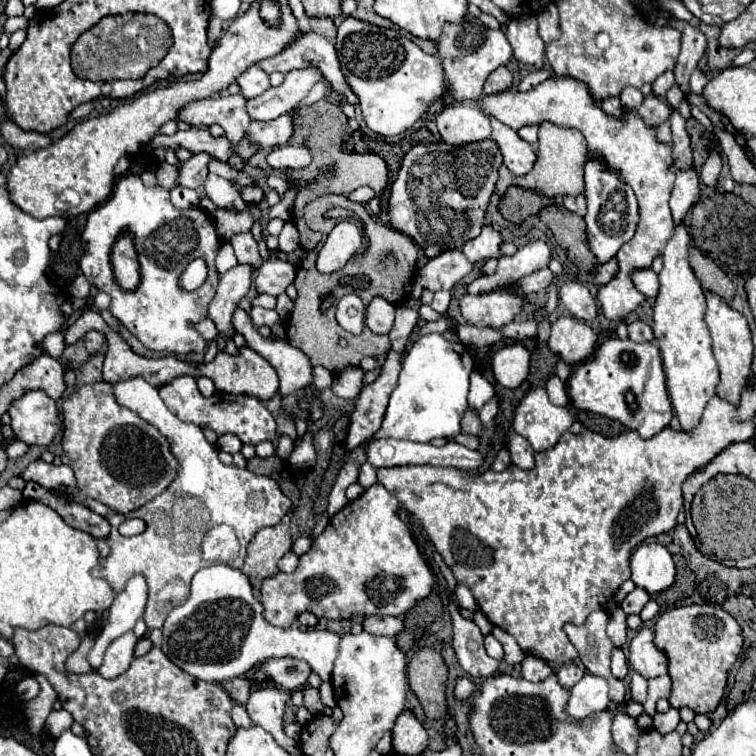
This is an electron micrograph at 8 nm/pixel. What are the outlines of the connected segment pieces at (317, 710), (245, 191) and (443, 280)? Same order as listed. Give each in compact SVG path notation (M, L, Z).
M303 687L303 693L305 693L305 707L307 711L317 717L323 713L323 703L319 699L319 689L313 689L313 687Z
M257 185L243 187L243 189L241 189L241 195L243 195L243 199L249 201L249 203L259 203L259 201L263 199L263 191L261 191L261 187L257 187Z
M461 249L443 251L441 255L429 259L429 263L415 277L415 281L421 287L431 291L451 289L465 275L469 275L471 269L473 269L473 263L463 255Z

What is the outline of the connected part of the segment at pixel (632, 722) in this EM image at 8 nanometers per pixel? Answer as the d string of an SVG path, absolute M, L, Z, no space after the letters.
M619 711L613 715L613 739L615 743L627 753L627 755L635 755L637 751L637 741L641 737L641 731L637 727L637 719L627 715L625 711Z

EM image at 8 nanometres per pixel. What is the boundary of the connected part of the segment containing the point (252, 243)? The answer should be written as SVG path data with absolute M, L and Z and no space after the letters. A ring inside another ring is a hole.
M251 233L235 235L229 243L233 245L235 255L237 255L237 261L241 265L255 265L255 269L259 269L261 257L259 257L259 251L257 251L257 241L253 239Z

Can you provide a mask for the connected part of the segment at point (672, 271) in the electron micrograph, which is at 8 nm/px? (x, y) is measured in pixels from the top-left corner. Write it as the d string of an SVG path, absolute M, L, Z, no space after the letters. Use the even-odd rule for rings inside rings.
M681 221L663 251L665 265L659 273L661 289L653 307L653 333L663 357L667 391L685 431L693 429L701 421L703 409L707 401L715 395L715 387L719 383L719 369L711 351L711 335L707 333L705 325L705 293L689 265L689 243L691 237L687 233L687 225Z

